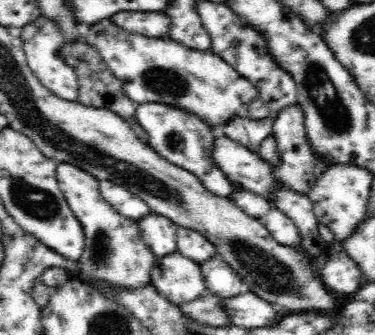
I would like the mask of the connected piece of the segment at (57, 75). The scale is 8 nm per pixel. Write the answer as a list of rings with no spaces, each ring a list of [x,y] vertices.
[[[45,16],[38,17],[35,21],[22,27],[20,38],[24,43],[24,52],[28,66],[39,82],[48,87],[57,97],[69,101],[78,99],[78,80],[73,67],[65,63],[62,49],[65,39],[61,35],[57,24]]]

